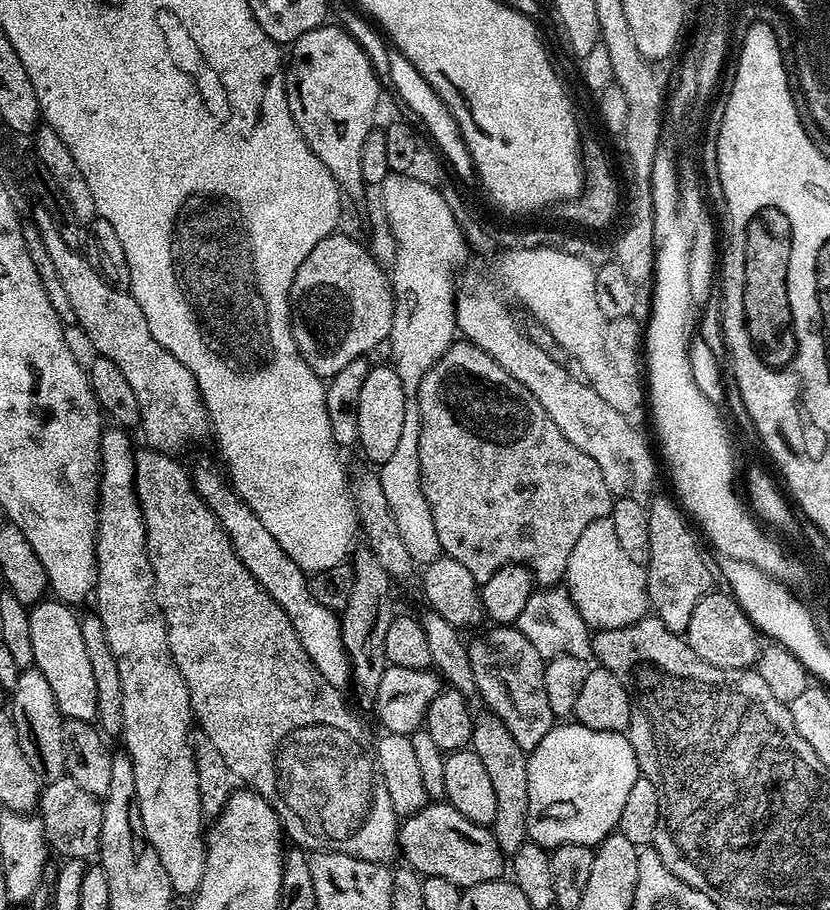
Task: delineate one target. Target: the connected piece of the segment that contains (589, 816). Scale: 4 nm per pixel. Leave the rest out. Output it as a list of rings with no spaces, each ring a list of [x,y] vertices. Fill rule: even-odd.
[[[560,722],[553,726],[535,749],[527,753],[528,789],[528,840],[549,850],[563,844],[586,844],[595,846],[617,831],[622,809],[634,782],[642,775],[636,760],[634,746],[623,732],[590,730],[575,722]]]

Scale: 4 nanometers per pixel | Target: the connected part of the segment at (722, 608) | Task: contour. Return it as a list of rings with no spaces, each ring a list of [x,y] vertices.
[[[724,590],[707,592],[698,602],[698,606],[694,606],[686,639],[698,658],[719,668],[751,668],[755,665],[762,647],[761,633],[740,608],[735,597]]]

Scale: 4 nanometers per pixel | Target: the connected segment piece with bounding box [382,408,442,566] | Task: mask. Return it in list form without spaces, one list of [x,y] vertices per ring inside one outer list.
[[[406,408],[406,422],[402,422],[402,442],[398,442],[393,456],[382,465],[386,473],[384,489],[386,490],[386,502],[390,502],[390,510],[394,514],[394,522],[398,522],[402,542],[406,542],[406,550],[410,550],[412,559],[417,565],[427,566],[430,561],[437,560],[442,553],[438,534],[434,530],[434,518],[430,514],[430,506],[422,494],[420,463],[418,462],[420,424],[412,424],[412,412],[418,412],[418,408]]]

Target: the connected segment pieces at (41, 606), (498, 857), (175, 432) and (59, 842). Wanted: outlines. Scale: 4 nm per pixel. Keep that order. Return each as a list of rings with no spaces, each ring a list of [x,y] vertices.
[[[45,598],[31,605],[30,643],[34,646],[34,667],[42,672],[50,690],[54,690],[54,702],[58,702],[61,716],[70,720],[95,721],[98,710],[98,689],[94,687],[94,674],[90,657],[86,655],[86,642],[82,642],[80,616],[63,600]]]
[[[429,802],[423,808],[419,808],[413,816],[405,816],[398,824],[398,848],[405,856],[407,867],[420,873],[421,877],[433,876],[434,878],[446,878],[446,882],[454,882],[461,890],[470,886],[478,886],[478,882],[490,882],[501,879],[506,868],[506,857],[500,851],[498,842],[494,838],[491,827],[470,822],[454,806],[447,802]]]
[[[36,206],[30,216],[42,234],[46,250],[50,250],[50,263],[62,281],[66,298],[70,298],[78,328],[92,343],[96,356],[110,358],[110,362],[122,370],[126,382],[130,382],[130,390],[134,390],[134,398],[138,398],[143,443],[158,452],[172,454],[177,451],[175,448],[209,439],[208,411],[200,397],[198,382],[194,382],[194,374],[190,374],[166,346],[158,346],[154,334],[150,334],[150,326],[146,326],[146,314],[142,314],[142,306],[138,306],[131,291],[111,288],[87,255],[79,256],[77,249],[66,246],[62,234],[58,234],[58,226],[54,226],[43,206]]]
[[[68,775],[59,776],[54,782],[44,784],[40,790],[38,817],[44,824],[47,845],[64,860],[91,861],[100,850],[102,842],[102,818],[104,805],[101,797],[87,792],[78,786],[74,778]]]

